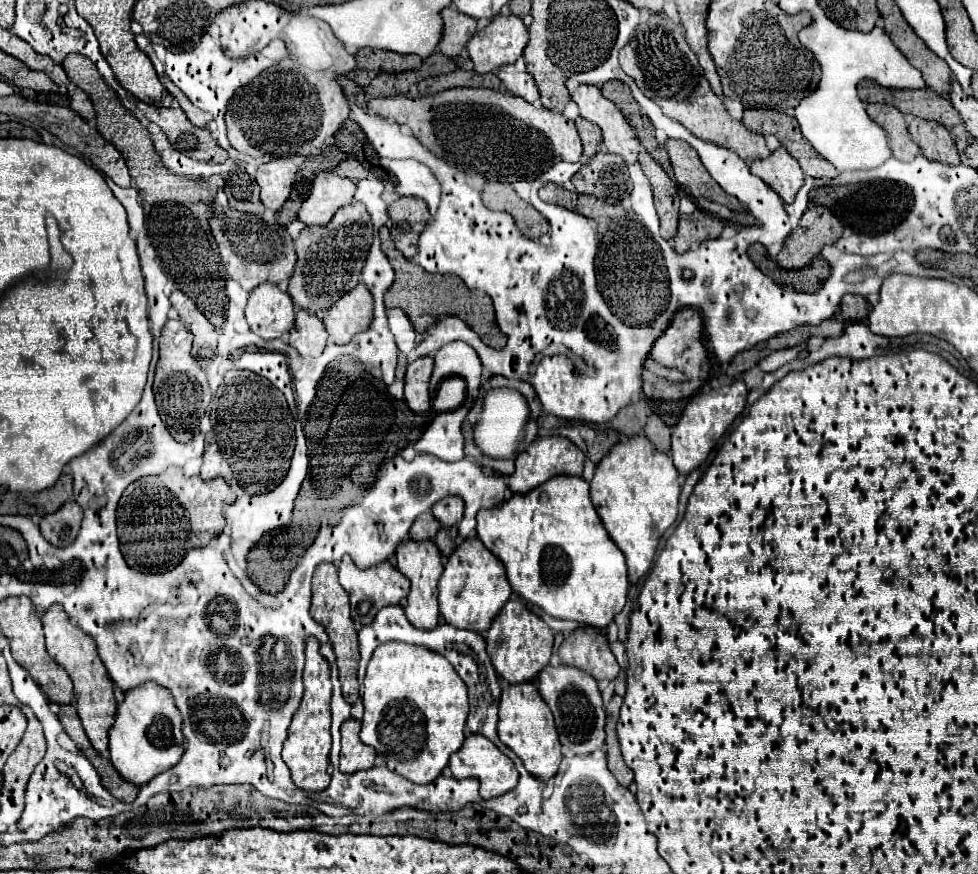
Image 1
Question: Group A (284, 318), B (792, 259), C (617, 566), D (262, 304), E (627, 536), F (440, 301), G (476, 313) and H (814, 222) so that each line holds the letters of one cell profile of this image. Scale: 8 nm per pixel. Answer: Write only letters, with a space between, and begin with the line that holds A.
A D
B H
C
E
F G

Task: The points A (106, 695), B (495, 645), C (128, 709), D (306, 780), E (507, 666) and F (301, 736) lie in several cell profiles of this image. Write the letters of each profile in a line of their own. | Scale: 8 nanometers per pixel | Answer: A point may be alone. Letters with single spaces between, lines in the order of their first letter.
A
B E
C
D F

